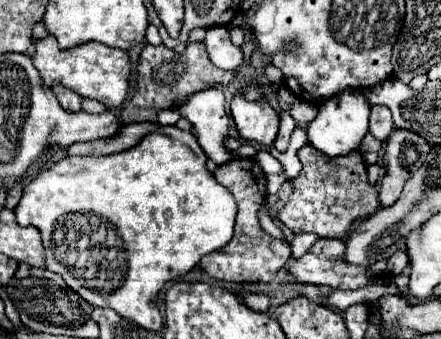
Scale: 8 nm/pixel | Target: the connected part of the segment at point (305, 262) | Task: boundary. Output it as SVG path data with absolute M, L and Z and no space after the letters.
M319 238L299 260L293 260L285 266L285 270L295 276L297 282L309 282L309 284L317 284L317 286L331 286L335 290L357 290L357 288L363 288L371 282L377 282L385 276L379 276L379 278L369 278L367 276L367 270L369 268L363 268L363 266L351 266L343 260L343 252L345 252L345 242L343 240L335 240L335 238Z

